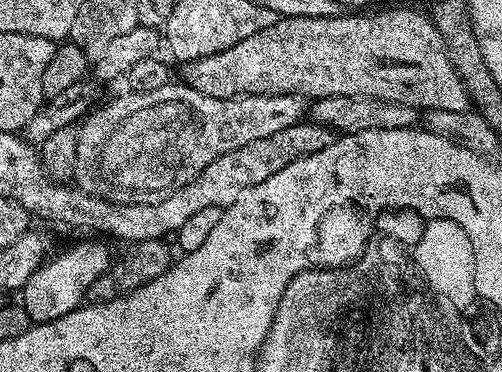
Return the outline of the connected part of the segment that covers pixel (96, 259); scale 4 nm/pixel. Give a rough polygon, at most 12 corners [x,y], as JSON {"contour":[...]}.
{"contour":[[101,243],[42,262],[23,288],[33,323],[82,306],[109,270]]}

